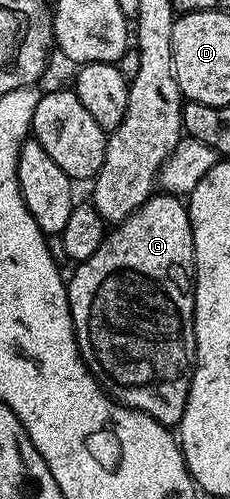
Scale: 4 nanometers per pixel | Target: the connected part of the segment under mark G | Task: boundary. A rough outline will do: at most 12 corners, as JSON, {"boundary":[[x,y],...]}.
{"boundary":[[155,194],[66,293],[112,399],[177,426],[194,367],[189,207]]}

